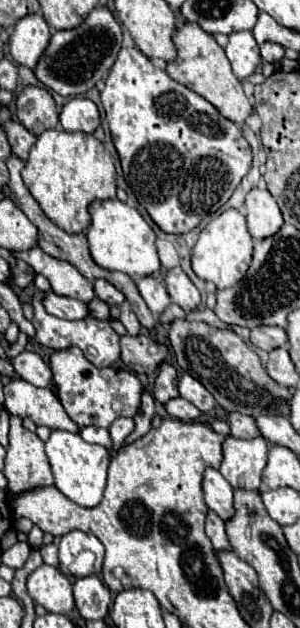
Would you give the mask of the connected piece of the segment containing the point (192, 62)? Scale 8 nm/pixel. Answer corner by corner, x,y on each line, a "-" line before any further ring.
184,22
174,32
172,40
174,40
174,46
178,50
178,56
176,56
176,60
168,62
168,66
166,66
168,76
172,80
184,84
192,92
200,94
202,98
206,98
228,120
232,120
236,124
242,124
250,116
252,106
250,106
250,102
248,102
248,98
242,90
240,80
234,76
224,50
218,46
214,36
204,32
202,26
196,26
196,22

